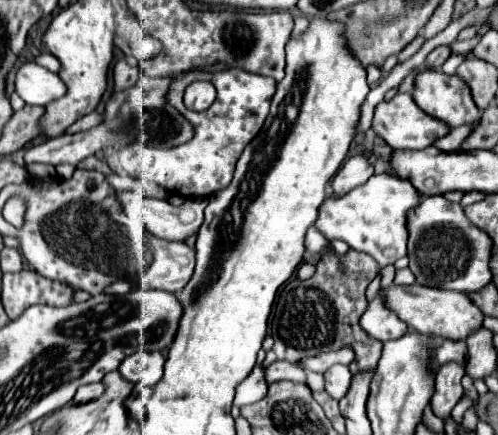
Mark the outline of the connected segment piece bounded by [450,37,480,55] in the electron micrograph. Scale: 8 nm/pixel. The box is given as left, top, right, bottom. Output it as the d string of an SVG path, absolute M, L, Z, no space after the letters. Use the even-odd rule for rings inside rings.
M472 37L472 39L468 39L468 41L454 41L454 43L450 45L450 51L452 51L452 55L458 55L458 53L466 53L466 51L474 49L478 41L480 41L480 37Z

